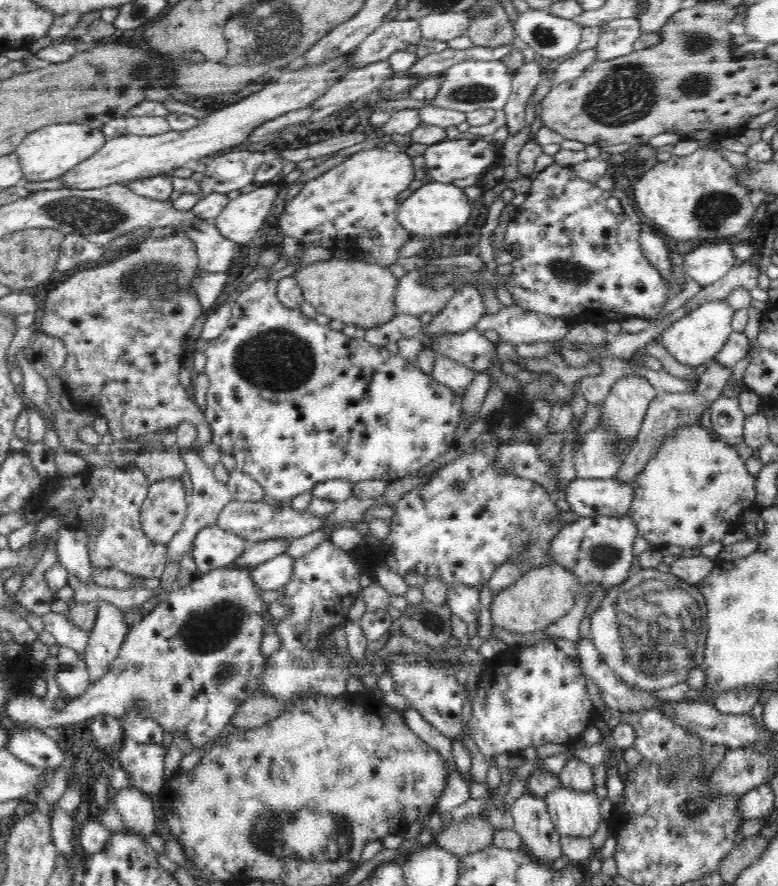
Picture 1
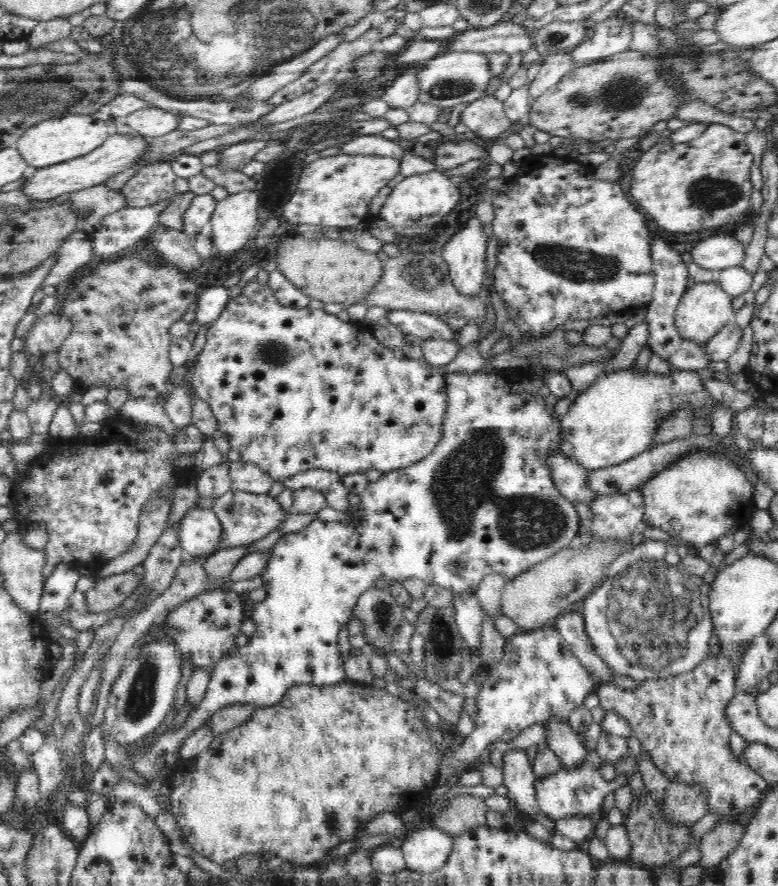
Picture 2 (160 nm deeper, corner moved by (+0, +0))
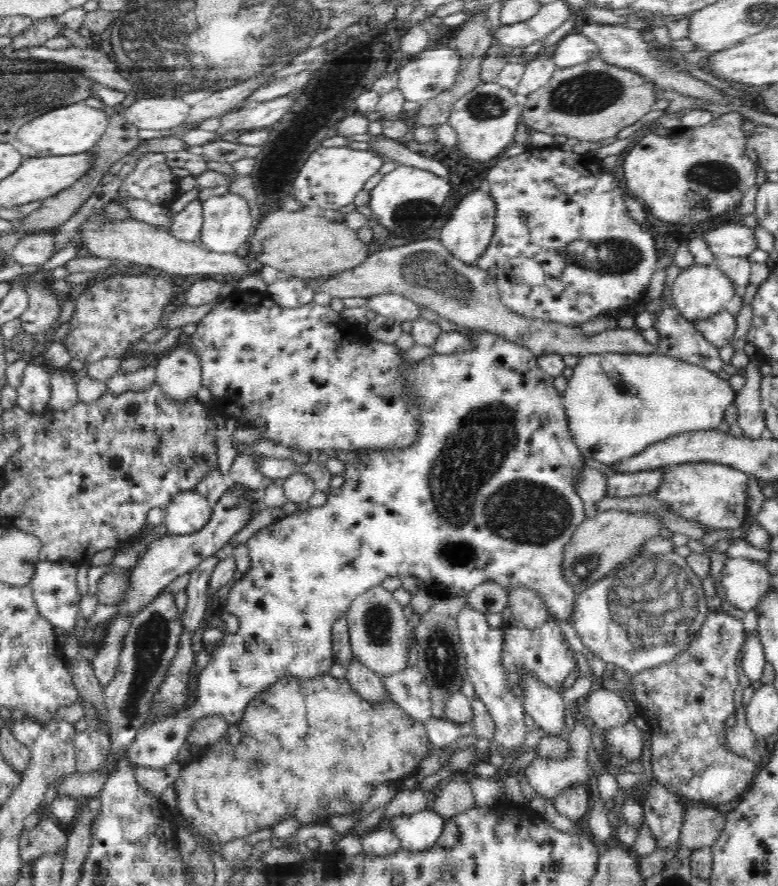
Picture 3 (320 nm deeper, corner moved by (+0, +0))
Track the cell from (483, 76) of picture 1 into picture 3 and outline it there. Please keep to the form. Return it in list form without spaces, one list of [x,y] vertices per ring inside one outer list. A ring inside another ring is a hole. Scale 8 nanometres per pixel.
[[[441,43],[406,60],[404,66],[399,69],[397,86],[406,101],[424,105],[430,98],[436,98],[440,92],[448,92],[454,86],[456,73],[460,71],[460,53],[454,49],[452,44]]]

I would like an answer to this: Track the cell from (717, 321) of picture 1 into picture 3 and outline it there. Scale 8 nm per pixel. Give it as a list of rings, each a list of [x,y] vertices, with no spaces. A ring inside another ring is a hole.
[[[693,263],[690,267],[684,268],[676,276],[670,292],[672,292],[673,305],[680,311],[682,317],[692,322],[700,319],[712,318],[727,308],[734,298],[734,283],[720,271],[718,265],[698,265]]]

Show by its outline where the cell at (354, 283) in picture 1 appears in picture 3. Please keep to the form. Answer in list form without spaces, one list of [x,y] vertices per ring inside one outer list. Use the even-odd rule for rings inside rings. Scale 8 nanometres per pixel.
[[[274,210],[254,225],[245,251],[272,270],[291,278],[327,279],[339,272],[363,263],[369,257],[368,243],[358,239],[358,233],[342,221],[328,220],[324,216],[309,215],[306,211]]]

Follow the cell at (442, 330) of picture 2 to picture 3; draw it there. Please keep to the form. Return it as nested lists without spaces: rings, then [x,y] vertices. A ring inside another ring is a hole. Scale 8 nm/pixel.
[[[380,293],[377,295],[364,299],[372,315],[394,317],[394,319],[404,322],[406,326],[414,319],[421,317],[421,307],[410,301],[410,298],[404,298],[400,293]]]

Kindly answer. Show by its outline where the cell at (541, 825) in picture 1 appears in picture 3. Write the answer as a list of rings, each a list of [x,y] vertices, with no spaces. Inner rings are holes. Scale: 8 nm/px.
[[[468,604],[458,613],[457,628],[462,650],[466,654],[467,678],[474,686],[476,697],[486,705],[487,711],[496,723],[496,732],[492,739],[493,749],[502,748],[503,752],[510,752],[524,740],[526,726],[523,721],[525,713],[523,701],[520,701],[510,689],[506,681],[508,677],[502,665],[504,629],[490,626],[486,621],[486,615]]]

